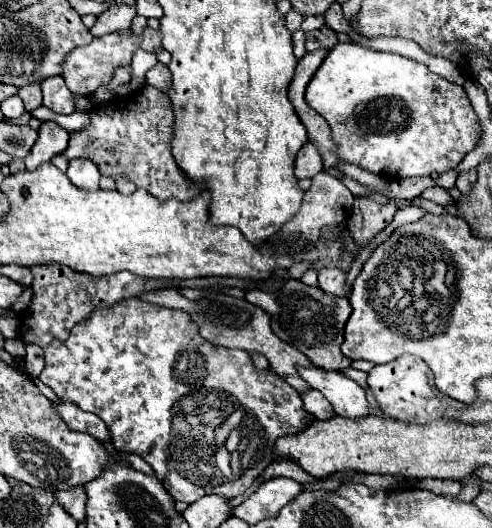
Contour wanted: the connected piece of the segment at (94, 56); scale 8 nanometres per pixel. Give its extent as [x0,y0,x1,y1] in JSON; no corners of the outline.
[61,27,161,95]

